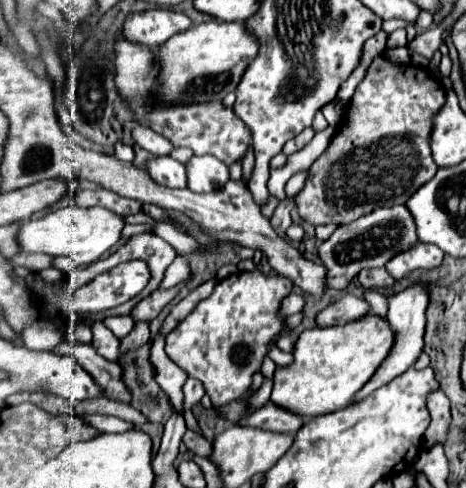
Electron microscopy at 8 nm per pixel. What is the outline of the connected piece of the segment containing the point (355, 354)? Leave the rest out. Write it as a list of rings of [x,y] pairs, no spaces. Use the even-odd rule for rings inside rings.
[[[377,315],[337,327],[305,329],[295,343],[293,363],[275,371],[271,403],[307,419],[347,407],[387,357],[391,345],[393,333],[389,323]]]

